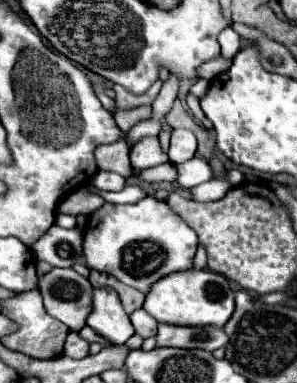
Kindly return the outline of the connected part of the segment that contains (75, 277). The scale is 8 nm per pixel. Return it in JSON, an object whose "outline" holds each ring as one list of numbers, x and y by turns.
{"outline":[[52,269,38,281,48,315,62,321,70,331,80,331,92,311,92,285,74,269]]}

